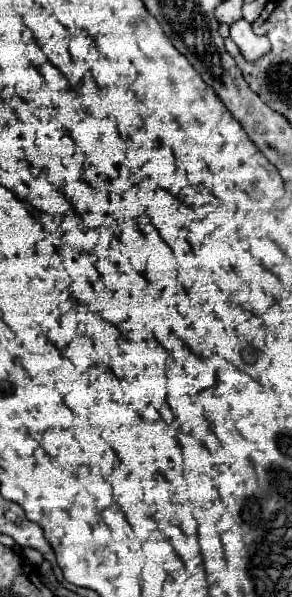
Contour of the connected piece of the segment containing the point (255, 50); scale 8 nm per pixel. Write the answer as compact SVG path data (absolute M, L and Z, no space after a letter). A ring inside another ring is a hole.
M246 19L236 21L234 25L230 25L230 39L240 47L242 55L248 61L256 61L262 55L266 55L270 51L270 43L266 37L258 37L252 31L252 25Z

